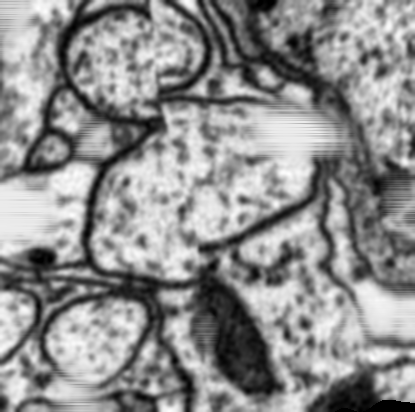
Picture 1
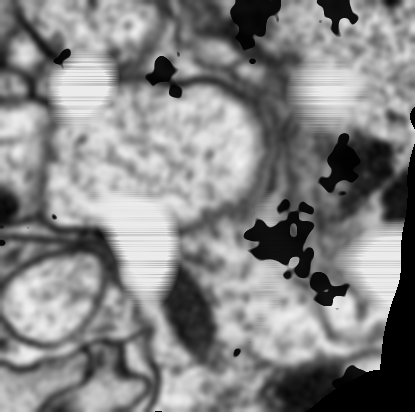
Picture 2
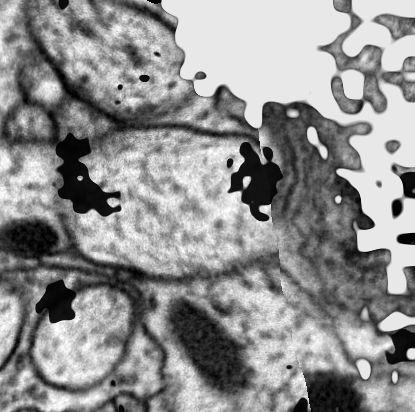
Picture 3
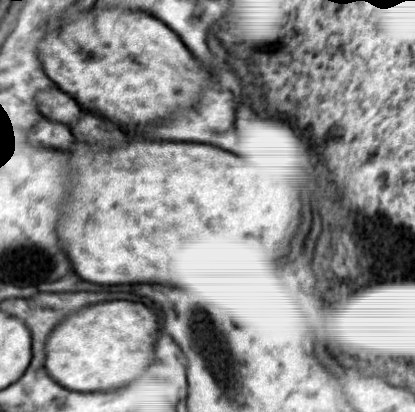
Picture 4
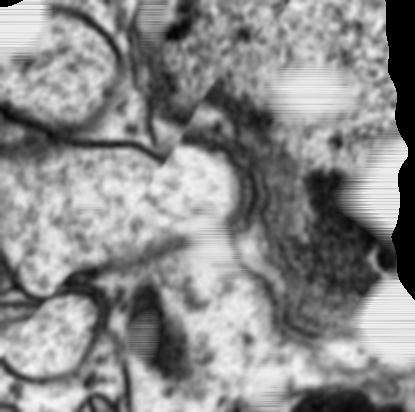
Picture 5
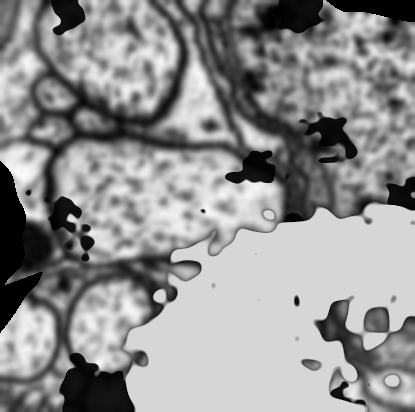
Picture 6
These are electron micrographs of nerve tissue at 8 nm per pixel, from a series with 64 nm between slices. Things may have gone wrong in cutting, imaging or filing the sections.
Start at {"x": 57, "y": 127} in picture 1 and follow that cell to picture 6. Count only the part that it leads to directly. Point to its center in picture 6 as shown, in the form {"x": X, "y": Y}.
{"x": 54, "y": 96}

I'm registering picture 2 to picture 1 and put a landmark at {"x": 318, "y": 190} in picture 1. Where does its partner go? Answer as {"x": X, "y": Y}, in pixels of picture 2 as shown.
{"x": 277, "y": 178}

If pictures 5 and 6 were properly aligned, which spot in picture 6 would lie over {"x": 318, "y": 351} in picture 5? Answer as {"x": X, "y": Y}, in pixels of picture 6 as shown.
{"x": 375, "y": 375}

